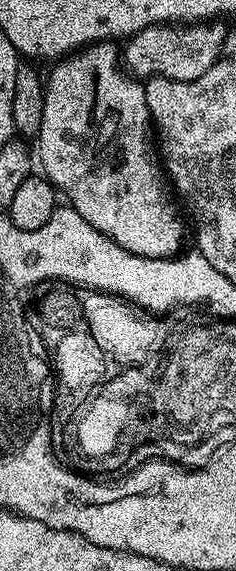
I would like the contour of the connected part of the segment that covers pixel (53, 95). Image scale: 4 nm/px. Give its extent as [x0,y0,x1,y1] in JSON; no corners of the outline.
[35,40,185,257]

